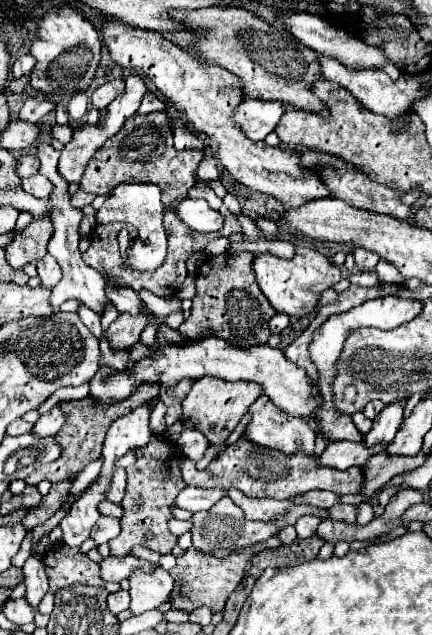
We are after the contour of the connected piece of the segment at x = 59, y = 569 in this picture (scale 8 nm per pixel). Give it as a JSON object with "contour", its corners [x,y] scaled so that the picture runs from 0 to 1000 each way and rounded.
{"contour":[[[125,857],[106,869],[106,904],[125,932],[134,926],[171,920],[241,923],[250,934],[264,934],[280,926],[275,918],[241,917],[227,907],[227,888],[190,872],[185,863],[162,863],[153,857]]]}

